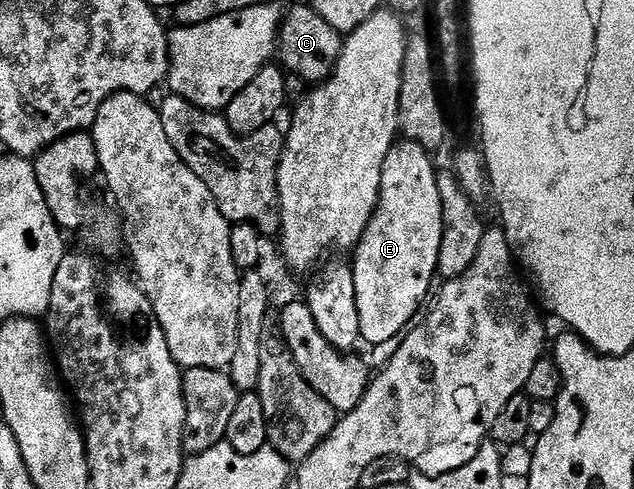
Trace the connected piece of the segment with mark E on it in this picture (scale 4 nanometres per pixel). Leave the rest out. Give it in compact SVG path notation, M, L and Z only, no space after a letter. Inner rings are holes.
M406 139L393 144L390 154L386 154L376 209L355 246L356 257L350 260L354 274L354 294L358 302L360 338L365 345L391 345L417 319L416 311L420 303L424 299L427 301L433 291L432 279L435 281L438 276L438 246L442 246L442 198L438 194L438 168L432 165L432 160L433 153L418 146L418 142Z

